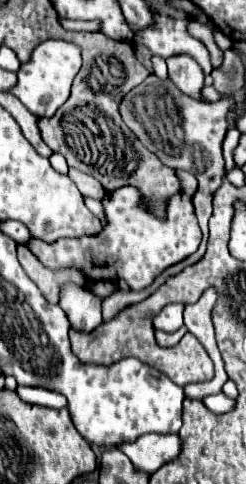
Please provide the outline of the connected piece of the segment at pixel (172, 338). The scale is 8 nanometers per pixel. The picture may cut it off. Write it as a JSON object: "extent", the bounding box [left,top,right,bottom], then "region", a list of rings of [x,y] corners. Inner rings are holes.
{"extent":[155,326,187,346],"region":[[[181,326],[177,332],[163,332],[163,330],[157,330],[155,332],[155,338],[157,338],[157,342],[159,342],[159,346],[175,346],[183,336],[185,336],[185,332],[187,332],[187,328],[185,326]]]}

